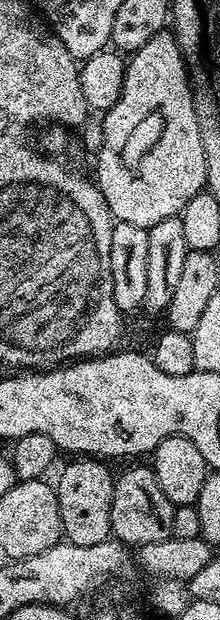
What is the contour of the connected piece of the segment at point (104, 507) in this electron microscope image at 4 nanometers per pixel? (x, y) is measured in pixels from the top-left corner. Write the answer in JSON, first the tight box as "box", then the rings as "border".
{"box":[54,458,114,546],"border":[[[76,458],[73,464],[68,464],[60,472],[60,481],[55,481],[54,487],[58,498],[60,511],[60,531],[63,539],[74,546],[98,546],[98,542],[112,536],[110,522],[110,502],[112,501],[112,481],[114,472],[107,468],[107,463],[96,458]]]}

